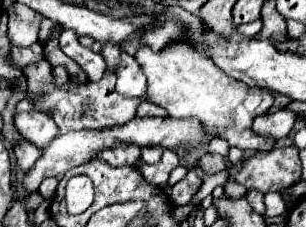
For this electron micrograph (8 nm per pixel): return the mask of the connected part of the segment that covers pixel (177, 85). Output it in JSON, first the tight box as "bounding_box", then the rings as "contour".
{"bounding_box":[135,40,273,150],"contour":[[[177,40],[161,50],[141,46],[135,54],[141,72],[147,78],[145,96],[149,102],[167,110],[173,118],[199,118],[211,136],[227,140],[231,146],[243,150],[271,150],[273,140],[265,140],[251,130],[251,122],[257,114],[269,112],[273,96],[263,88],[249,88],[221,72],[207,54],[197,50],[187,40]]]}

